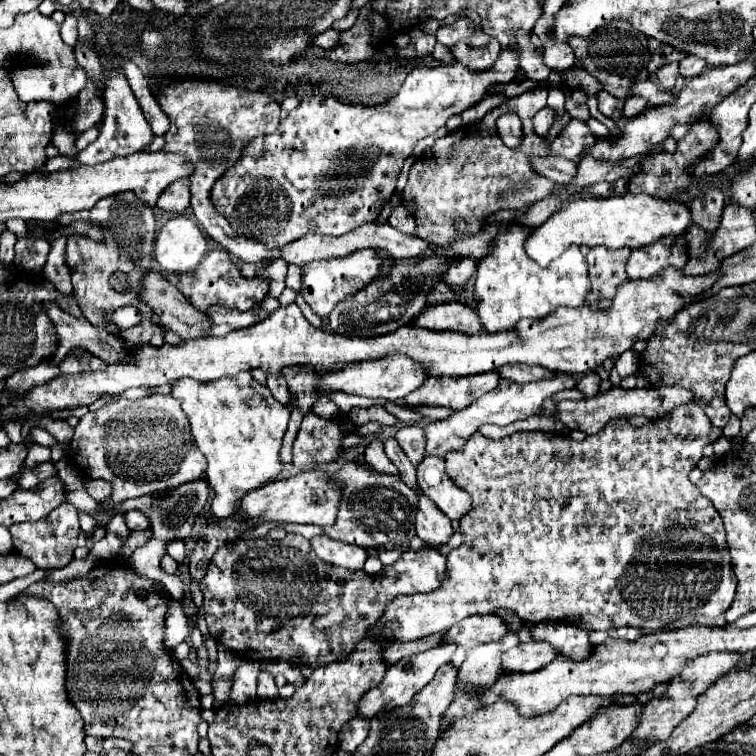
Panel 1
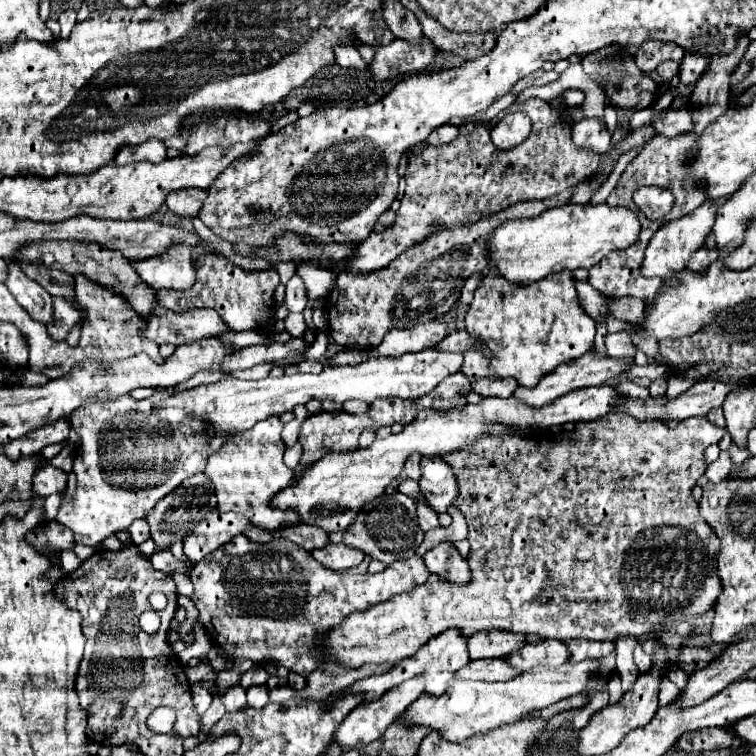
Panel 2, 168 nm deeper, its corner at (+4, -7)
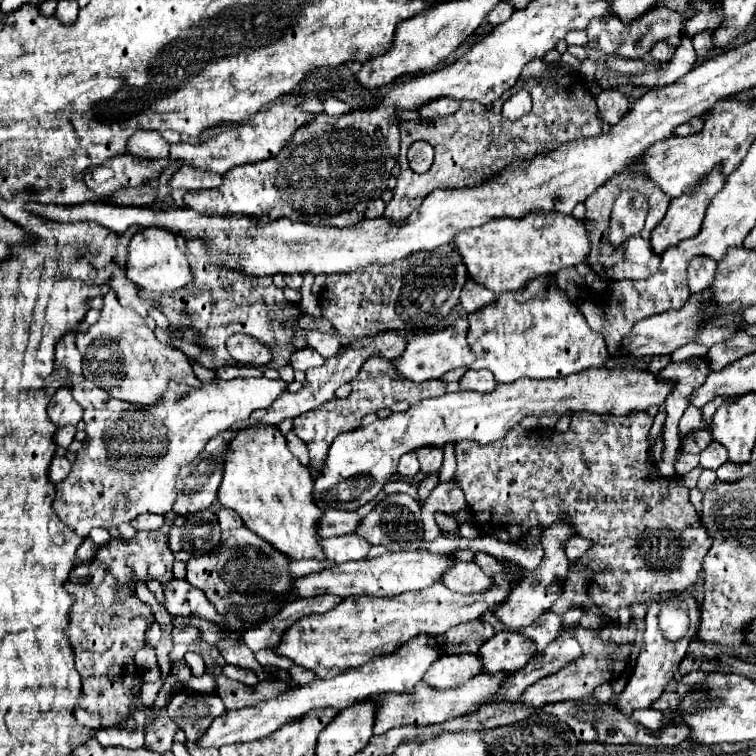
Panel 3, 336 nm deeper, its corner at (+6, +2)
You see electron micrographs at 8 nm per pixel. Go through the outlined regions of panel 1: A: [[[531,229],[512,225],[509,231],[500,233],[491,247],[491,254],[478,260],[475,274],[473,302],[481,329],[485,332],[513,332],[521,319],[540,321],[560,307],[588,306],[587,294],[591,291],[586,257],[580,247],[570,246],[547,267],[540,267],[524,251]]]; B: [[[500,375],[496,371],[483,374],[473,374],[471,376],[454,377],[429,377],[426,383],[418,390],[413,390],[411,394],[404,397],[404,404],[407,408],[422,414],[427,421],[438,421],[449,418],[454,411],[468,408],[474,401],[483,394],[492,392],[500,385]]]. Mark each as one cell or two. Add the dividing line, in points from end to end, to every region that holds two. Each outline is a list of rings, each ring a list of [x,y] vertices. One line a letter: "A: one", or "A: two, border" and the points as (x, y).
A: one
B: two, border (410, 408), (420, 405), (446, 405), (453, 411)

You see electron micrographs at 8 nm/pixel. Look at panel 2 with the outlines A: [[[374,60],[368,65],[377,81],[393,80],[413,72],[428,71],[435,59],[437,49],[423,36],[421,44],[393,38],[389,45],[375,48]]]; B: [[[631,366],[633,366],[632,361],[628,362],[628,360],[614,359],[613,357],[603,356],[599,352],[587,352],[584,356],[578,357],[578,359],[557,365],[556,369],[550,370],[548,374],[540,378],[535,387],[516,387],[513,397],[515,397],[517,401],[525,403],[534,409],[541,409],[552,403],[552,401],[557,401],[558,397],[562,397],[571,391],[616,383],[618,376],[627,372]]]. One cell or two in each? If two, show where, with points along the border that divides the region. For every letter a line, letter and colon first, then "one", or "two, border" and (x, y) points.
A: one
B: one

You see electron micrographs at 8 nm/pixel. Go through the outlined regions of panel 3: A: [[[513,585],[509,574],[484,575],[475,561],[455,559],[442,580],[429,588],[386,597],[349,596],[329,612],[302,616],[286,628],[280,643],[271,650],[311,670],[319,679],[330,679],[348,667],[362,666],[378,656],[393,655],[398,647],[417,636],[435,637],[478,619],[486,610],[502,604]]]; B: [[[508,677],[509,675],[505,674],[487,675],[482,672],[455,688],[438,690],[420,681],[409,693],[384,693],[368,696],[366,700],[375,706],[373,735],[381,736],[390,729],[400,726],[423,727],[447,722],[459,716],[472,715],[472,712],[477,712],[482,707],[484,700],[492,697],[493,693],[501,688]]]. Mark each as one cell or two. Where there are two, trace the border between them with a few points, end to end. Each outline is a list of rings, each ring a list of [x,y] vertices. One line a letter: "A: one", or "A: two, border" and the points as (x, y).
A: two, border (492, 576), (491, 586), (484, 591), (471, 594), (453, 591), (440, 581)
B: one

